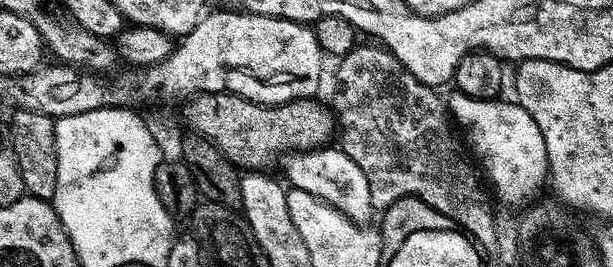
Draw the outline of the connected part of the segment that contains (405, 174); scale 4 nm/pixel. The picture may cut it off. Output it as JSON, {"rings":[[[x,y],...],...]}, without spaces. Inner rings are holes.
{"rings":[[[378,44],[370,45],[374,46],[355,45],[354,49],[337,59],[338,91],[334,94],[332,109],[340,129],[340,138],[342,134],[340,149],[349,158],[356,160],[360,172],[364,172],[368,188],[372,192],[375,211],[382,212],[401,197],[418,197],[424,204],[435,209],[443,219],[451,218],[449,221],[465,231],[483,251],[497,251],[499,232],[495,211],[490,211],[490,202],[482,191],[483,179],[473,165],[470,167],[462,159],[462,154],[454,143],[447,103],[438,99],[439,91],[435,87],[416,80],[416,76],[404,69],[400,60],[396,60],[396,56],[389,50]]]}

